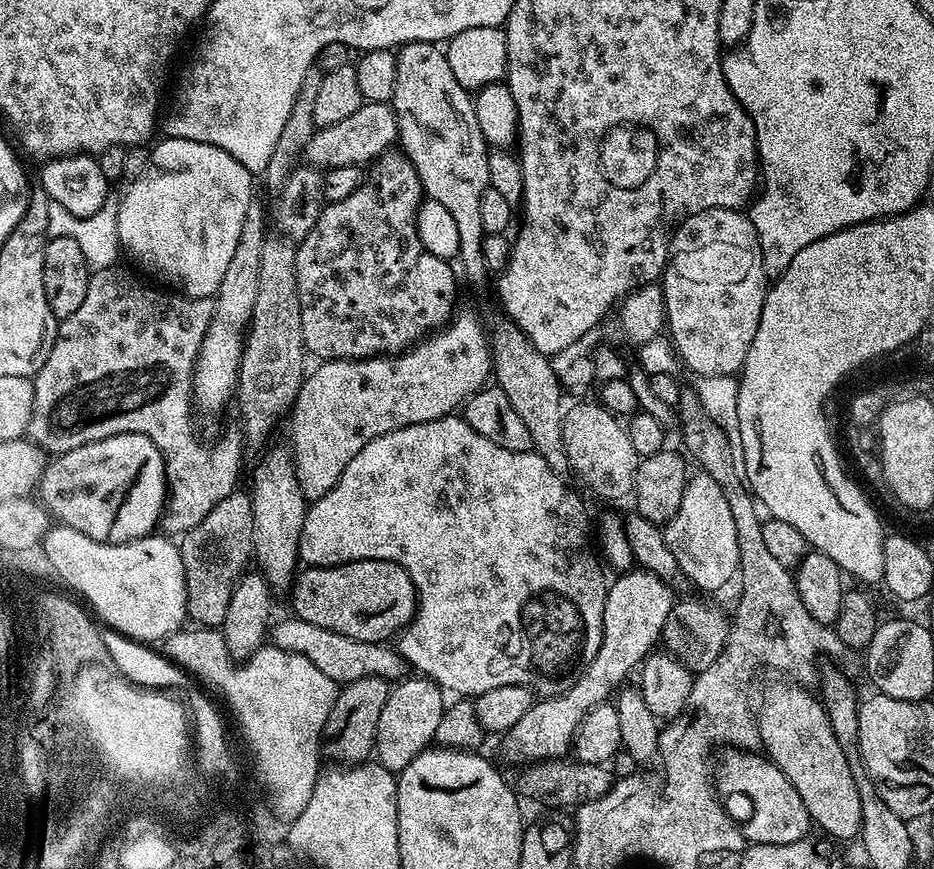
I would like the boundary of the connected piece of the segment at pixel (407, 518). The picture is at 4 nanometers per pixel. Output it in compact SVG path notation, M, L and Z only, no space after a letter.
M453 414L444 416L440 420L411 424L405 428L399 428L393 432L382 434L369 442L365 448L358 450L358 454L350 460L350 466L346 466L346 470L342 470L342 478L338 478L334 490L330 490L330 494L326 494L321 500L311 501L310 507L304 514L304 529L302 530L302 538L300 539L300 558L305 565L313 568L329 568L335 564L345 564L346 562L354 562L355 560L385 560L386 562L394 562L398 566L405 568L416 587L418 607L415 616L412 618L412 623L403 632L399 633L398 641L400 640L400 644L398 643L398 651L411 667L412 664L416 667L415 671L417 673L423 674L429 680L436 681L441 689L447 690L449 693L451 693L450 691L456 692L452 694L460 698L481 696L486 690L494 690L494 686L522 686L540 698L563 696L566 690L570 690L570 686L574 686L577 677L588 669L590 662L594 662L594 658L598 654L598 646L602 646L602 614L606 610L606 594L608 593L609 586L609 581L607 579L604 580L604 572L600 569L602 560L598 555L597 549L594 547L594 528L593 525L592 528L588 525L588 512L584 509L584 504L580 501L579 494L571 492L564 485L564 479L565 477L561 473L555 472L535 450L530 452L506 450L506 446L498 446L498 442L490 442L490 438L478 434L478 430L471 428L459 415Z

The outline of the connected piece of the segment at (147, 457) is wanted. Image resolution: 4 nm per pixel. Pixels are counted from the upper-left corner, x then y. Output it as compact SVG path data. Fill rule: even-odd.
M114 434L110 438L102 438L98 442L86 442L86 446L78 446L69 452L59 453L55 458L49 459L44 466L44 473L38 485L38 500L41 505L53 517L57 516L59 523L66 528L73 528L82 534L86 534L90 538L94 538L98 542L106 542L107 544L125 544L131 540L138 540L142 536L147 536L153 531L152 528L161 523L162 513L166 503L168 494L168 478L164 474L164 459L158 450L158 446L154 446L154 442L150 442L150 438L146 438L142 434Z

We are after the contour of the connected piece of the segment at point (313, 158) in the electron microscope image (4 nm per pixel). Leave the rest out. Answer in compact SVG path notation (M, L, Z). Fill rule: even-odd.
M361 103L350 118L342 122L334 122L329 128L316 128L312 137L306 142L303 159L308 159L309 165L320 170L331 170L342 166L371 165L379 156L384 155L397 143L399 137L396 115L388 104Z

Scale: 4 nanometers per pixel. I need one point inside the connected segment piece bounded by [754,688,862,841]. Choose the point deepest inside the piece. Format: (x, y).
(794, 728)

